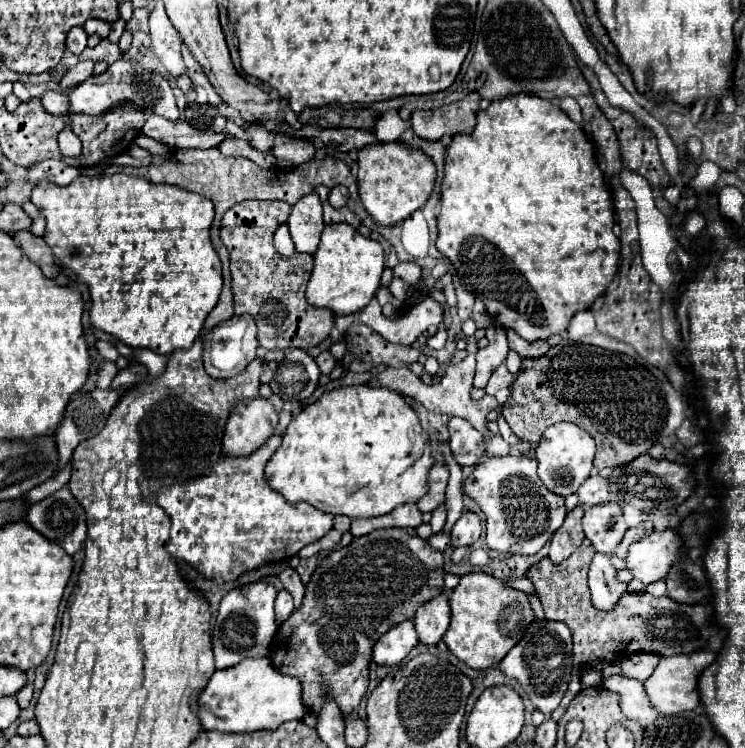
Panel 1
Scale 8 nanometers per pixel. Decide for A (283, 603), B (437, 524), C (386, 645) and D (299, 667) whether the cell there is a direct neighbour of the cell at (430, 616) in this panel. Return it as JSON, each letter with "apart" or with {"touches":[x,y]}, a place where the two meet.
{"A":"apart","B":"apart","C":{"touches":[415,631]},"D":{"touches":[425,602]}}

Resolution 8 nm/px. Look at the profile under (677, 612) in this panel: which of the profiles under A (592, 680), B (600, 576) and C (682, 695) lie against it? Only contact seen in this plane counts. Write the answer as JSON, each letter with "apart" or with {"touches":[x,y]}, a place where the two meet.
{"A":{"touches":[580,682]},"B":{"touches":[590,591]},"C":{"touches":[682,654]}}

